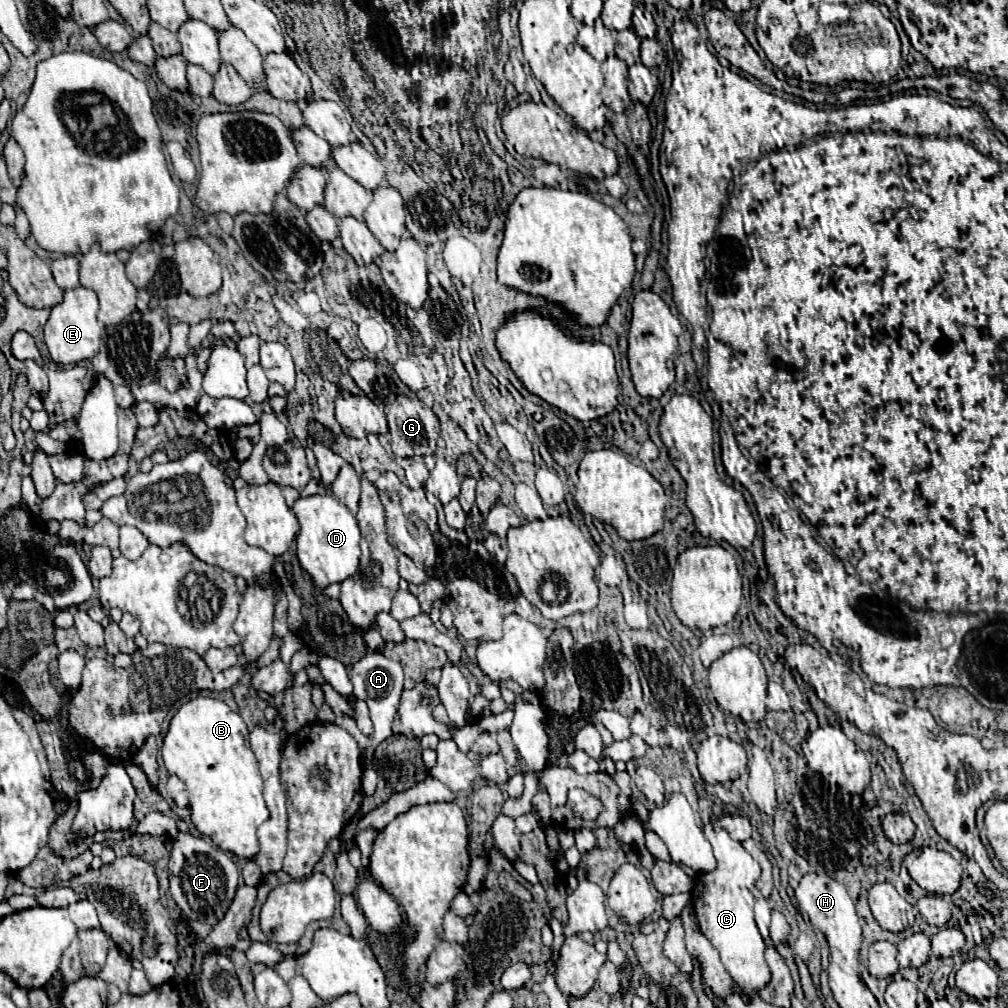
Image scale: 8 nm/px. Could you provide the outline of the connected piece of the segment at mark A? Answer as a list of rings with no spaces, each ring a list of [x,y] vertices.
[[[369,652],[365,658],[361,658],[349,670],[349,678],[353,682],[353,694],[367,702],[369,712],[371,712],[371,720],[373,720],[373,726],[375,726],[369,752],[369,760],[372,761],[377,744],[381,744],[383,740],[387,740],[391,736],[391,722],[393,722],[393,716],[397,712],[397,706],[399,706],[401,692],[403,692],[403,670],[395,660],[389,660],[379,652]]]

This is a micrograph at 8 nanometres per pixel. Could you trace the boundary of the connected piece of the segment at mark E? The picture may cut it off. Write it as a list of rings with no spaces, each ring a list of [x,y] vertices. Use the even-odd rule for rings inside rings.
[[[79,286],[79,288],[65,290],[63,302],[51,308],[51,316],[45,324],[45,344],[55,362],[75,364],[91,358],[99,350],[103,324],[97,320],[97,310],[99,310],[99,300],[95,292],[91,292],[89,288]]]

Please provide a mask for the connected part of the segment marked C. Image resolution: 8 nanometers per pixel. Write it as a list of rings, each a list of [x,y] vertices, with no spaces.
[[[713,822],[709,828],[705,828],[705,834],[709,836],[709,842],[713,844],[713,852],[717,858],[717,868],[709,874],[697,876],[697,884],[693,888],[693,908],[699,922],[699,928],[703,936],[715,946],[715,950],[721,954],[721,962],[731,974],[731,978],[737,982],[743,994],[753,994],[761,990],[769,980],[769,966],[765,962],[765,944],[757,930],[757,924],[753,920],[753,886],[761,875],[759,864],[745,852],[741,842],[735,842],[729,838],[727,830],[715,830]]]

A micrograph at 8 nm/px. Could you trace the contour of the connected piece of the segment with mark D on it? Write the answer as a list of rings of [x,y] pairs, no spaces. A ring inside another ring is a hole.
[[[315,494],[299,498],[291,508],[301,524],[297,534],[297,558],[301,568],[311,576],[313,584],[327,588],[333,582],[343,582],[359,568],[359,526],[355,516],[333,494]]]

